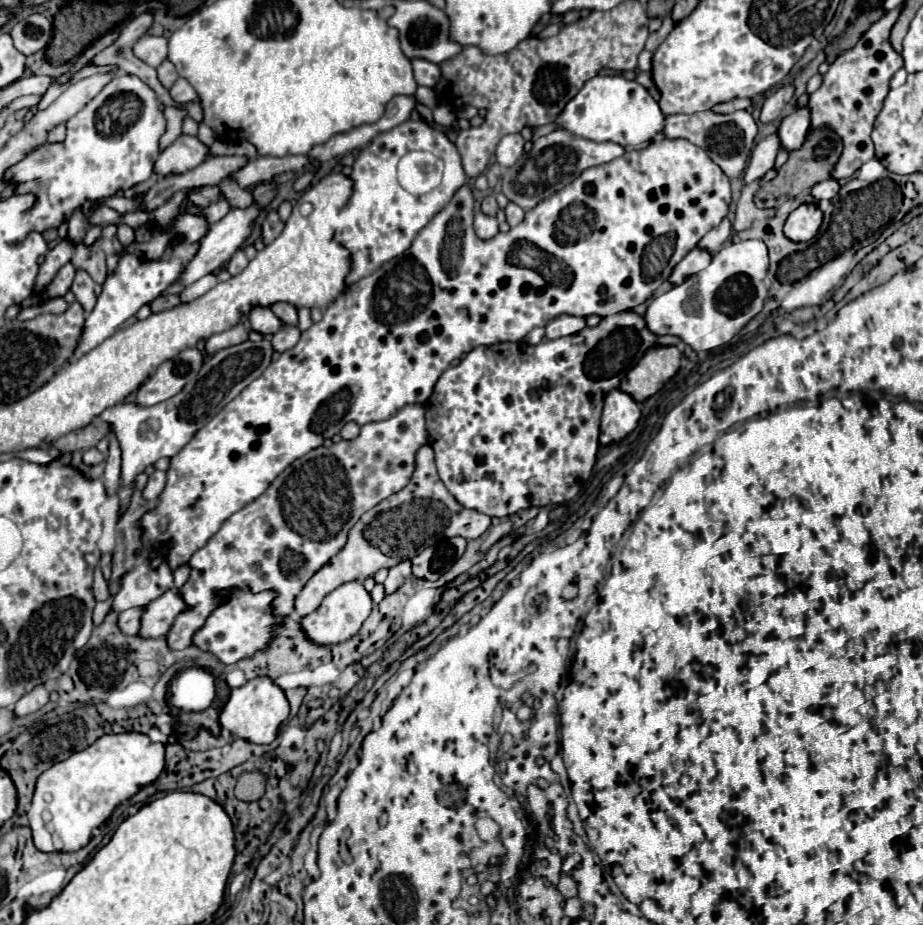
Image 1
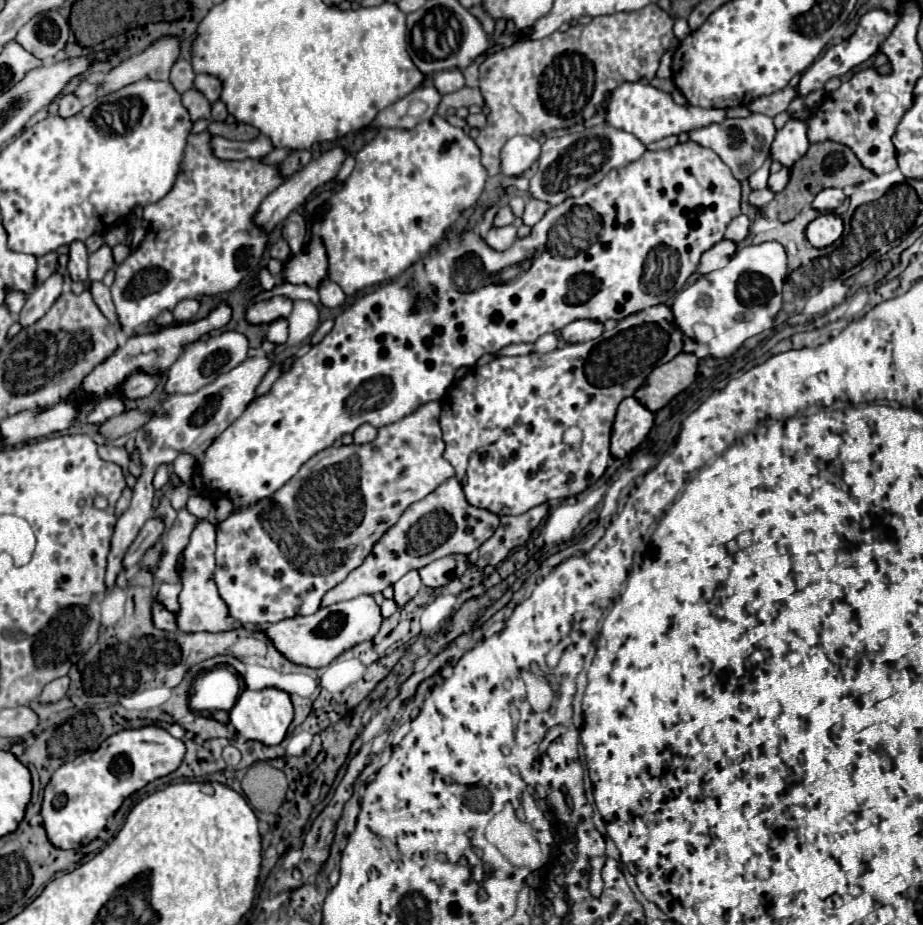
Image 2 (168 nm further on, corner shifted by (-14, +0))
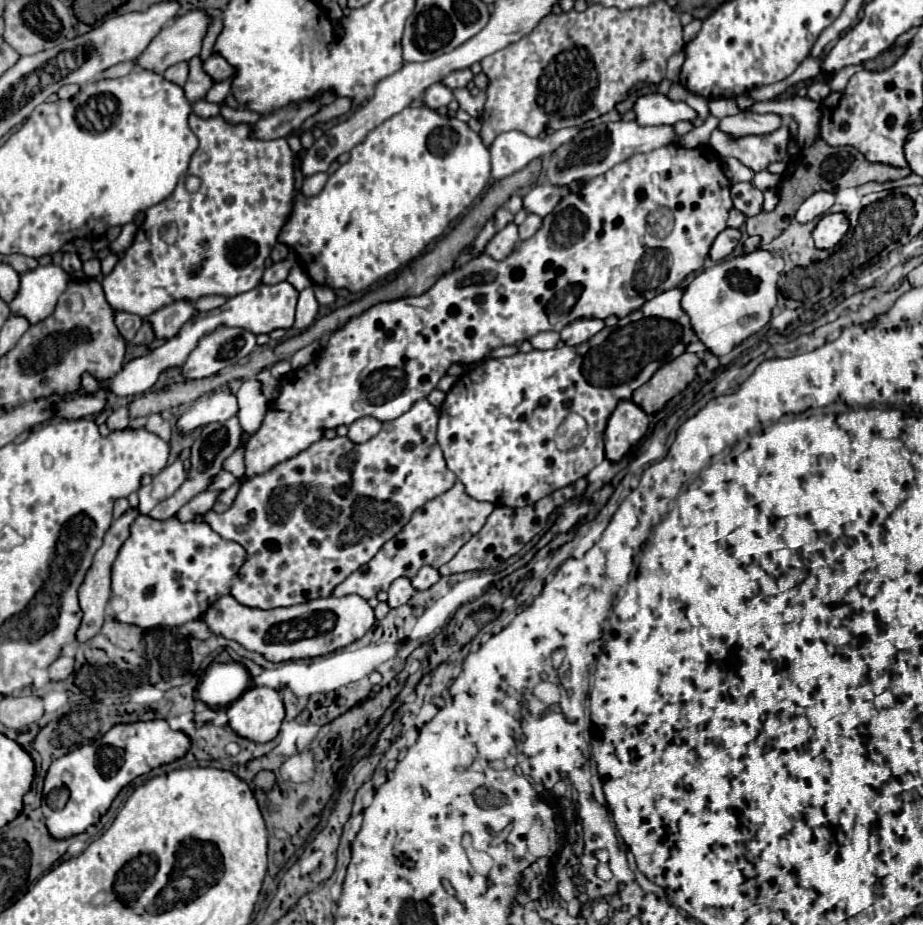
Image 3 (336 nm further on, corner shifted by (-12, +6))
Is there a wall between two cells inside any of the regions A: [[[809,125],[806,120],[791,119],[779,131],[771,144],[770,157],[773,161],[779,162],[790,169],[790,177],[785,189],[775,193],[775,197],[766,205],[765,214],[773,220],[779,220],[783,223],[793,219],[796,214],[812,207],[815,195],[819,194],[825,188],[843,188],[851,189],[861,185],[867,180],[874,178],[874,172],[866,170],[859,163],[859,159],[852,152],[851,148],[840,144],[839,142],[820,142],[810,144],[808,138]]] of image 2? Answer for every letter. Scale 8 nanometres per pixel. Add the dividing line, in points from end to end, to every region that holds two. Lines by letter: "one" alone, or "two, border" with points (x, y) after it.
A: two, border (810, 144), (806, 152), (789, 168)

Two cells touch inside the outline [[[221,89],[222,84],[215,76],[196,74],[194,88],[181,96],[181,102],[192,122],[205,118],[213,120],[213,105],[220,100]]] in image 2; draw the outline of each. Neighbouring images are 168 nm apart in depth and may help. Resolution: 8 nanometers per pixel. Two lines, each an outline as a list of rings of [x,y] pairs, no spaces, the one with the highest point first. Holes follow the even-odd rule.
[[[196,74],[194,87],[196,91],[201,92],[201,94],[209,100],[209,103],[211,103],[212,106],[217,102],[217,100],[220,100],[222,84],[218,78],[215,78],[215,76]]]
[[[195,87],[183,93],[181,96],[181,102],[187,109],[188,116],[190,116],[192,122],[197,122],[197,120],[205,118],[207,118],[207,120],[213,120],[212,104],[209,103],[209,100],[207,100],[201,92],[196,91]]]

